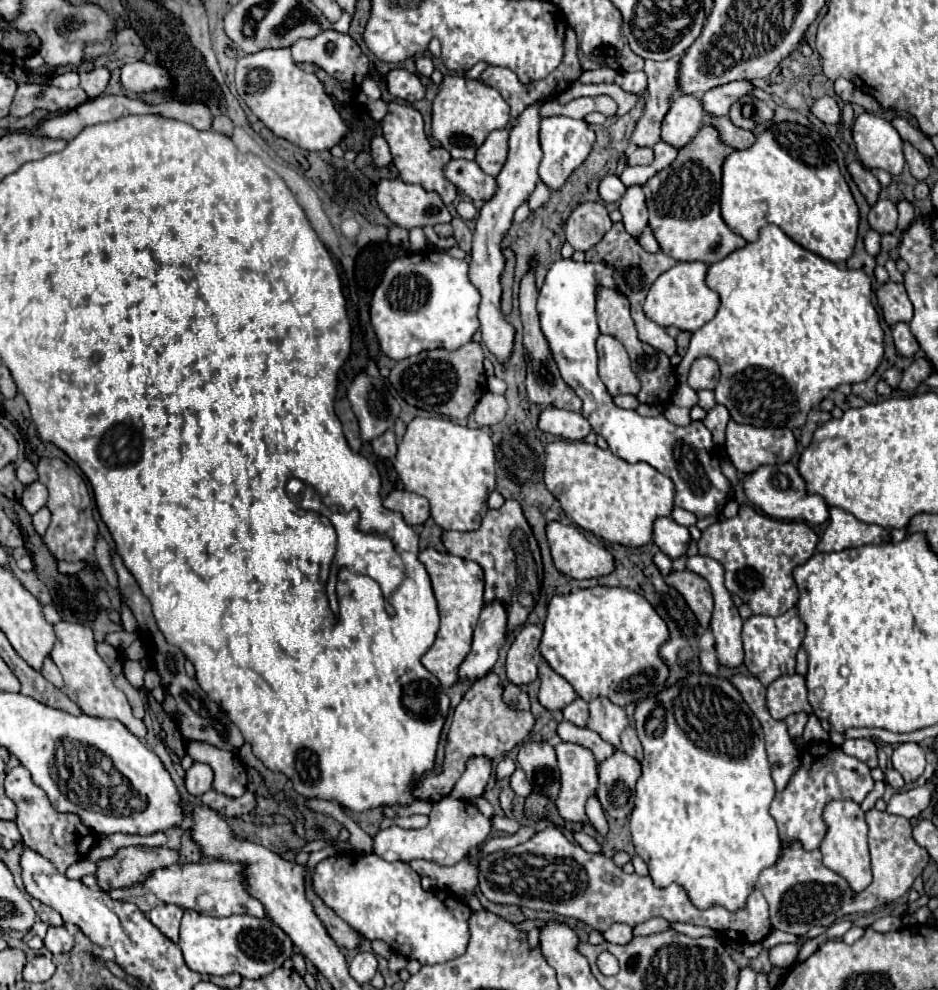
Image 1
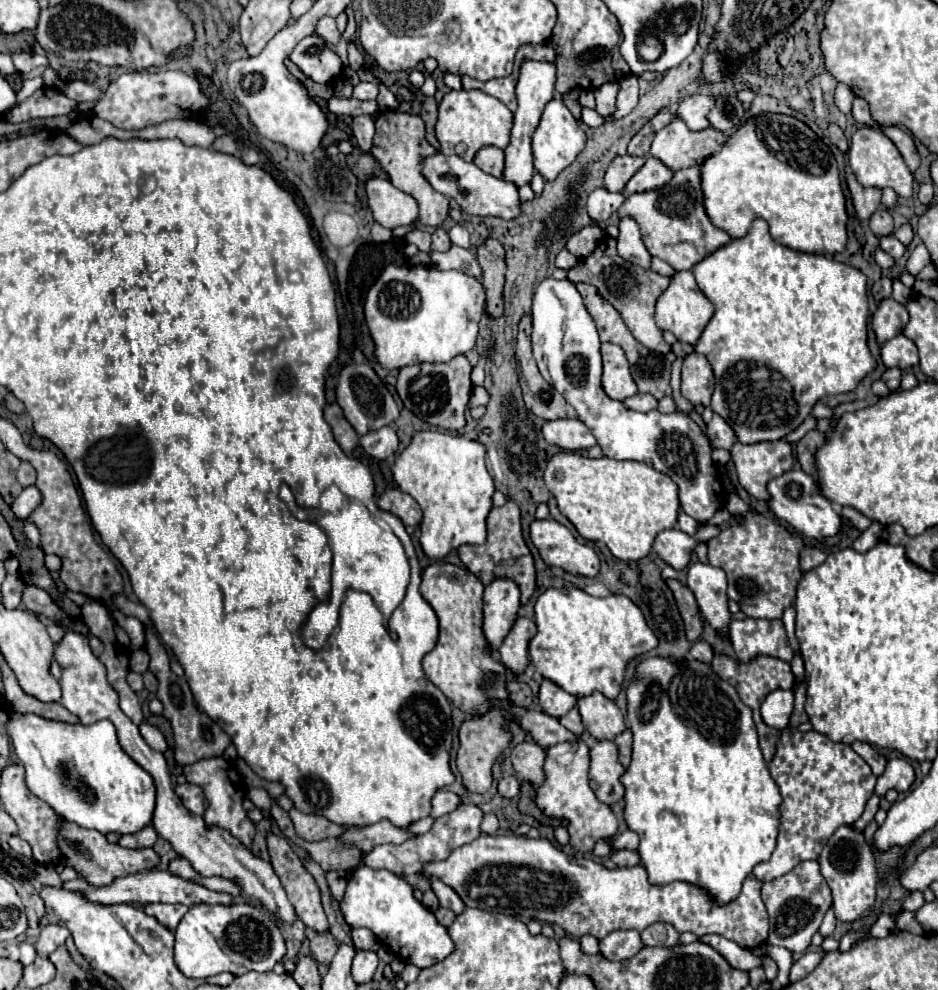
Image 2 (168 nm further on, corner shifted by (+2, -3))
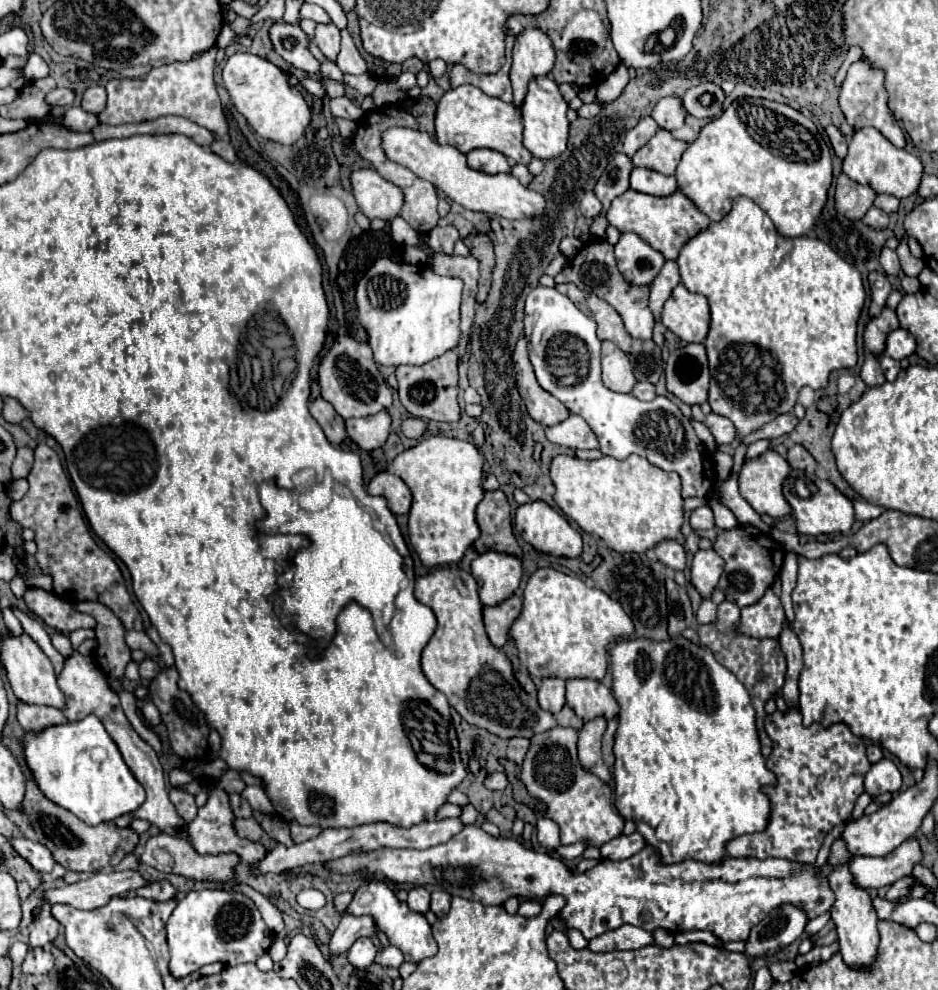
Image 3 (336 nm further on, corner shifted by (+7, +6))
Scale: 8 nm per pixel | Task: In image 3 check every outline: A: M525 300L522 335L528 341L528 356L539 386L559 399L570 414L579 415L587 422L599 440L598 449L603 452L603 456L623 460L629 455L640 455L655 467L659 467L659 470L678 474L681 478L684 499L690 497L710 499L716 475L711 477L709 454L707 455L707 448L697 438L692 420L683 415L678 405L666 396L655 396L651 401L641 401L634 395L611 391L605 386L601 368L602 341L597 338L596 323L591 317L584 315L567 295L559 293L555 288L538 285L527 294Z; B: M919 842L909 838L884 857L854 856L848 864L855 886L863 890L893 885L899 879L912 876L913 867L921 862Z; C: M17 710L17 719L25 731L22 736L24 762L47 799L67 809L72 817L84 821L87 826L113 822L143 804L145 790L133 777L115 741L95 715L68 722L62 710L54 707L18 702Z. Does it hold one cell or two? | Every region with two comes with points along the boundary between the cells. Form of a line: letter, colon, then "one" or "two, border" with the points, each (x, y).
A: one
B: one
C: two, border (67, 722), (48, 726), (37, 733), (25, 732)

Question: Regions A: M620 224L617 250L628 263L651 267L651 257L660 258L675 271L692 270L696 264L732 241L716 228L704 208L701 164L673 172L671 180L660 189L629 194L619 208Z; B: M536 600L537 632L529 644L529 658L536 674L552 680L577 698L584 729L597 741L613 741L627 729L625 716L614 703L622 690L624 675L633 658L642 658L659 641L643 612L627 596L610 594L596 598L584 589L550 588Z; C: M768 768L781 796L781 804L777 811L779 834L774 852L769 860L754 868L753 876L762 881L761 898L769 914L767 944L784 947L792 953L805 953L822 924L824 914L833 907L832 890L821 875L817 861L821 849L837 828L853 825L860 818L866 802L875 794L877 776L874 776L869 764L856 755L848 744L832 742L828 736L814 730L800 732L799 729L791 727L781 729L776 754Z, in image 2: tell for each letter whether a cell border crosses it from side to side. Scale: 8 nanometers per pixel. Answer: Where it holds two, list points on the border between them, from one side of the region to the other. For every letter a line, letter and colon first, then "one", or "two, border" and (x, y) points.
A: two, border (620, 217), (629, 214), (635, 218), (639, 226), (641, 240), (651, 256)
B: two, border (577, 699), (594, 691), (600, 691), (613, 701)
C: two, border (816, 860), (806, 859), (800, 861), (785, 873), (762, 883)

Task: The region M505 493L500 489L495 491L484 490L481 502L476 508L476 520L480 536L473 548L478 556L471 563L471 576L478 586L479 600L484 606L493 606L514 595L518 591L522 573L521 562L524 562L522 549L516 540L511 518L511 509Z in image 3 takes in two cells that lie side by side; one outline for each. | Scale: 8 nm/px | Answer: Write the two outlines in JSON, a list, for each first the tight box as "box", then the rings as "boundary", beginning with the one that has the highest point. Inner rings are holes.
[{"box":[473,489,524,558],"boundary":[[[500,489],[484,490],[475,512],[480,536],[473,548],[478,554],[491,549],[519,558],[524,557],[516,540],[509,506],[505,493]]]},{"box":[471,551,523,606],"boundary":[[[484,551],[472,561],[471,576],[478,586],[479,600],[484,606],[493,606],[518,591],[523,558],[499,551]]]}]

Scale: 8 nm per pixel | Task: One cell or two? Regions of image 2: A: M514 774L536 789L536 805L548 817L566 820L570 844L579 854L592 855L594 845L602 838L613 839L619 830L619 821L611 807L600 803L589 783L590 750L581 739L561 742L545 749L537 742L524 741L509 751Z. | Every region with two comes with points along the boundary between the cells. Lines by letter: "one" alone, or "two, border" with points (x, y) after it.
A: two, border (545, 749), (543, 762), (545, 779), (537, 787)

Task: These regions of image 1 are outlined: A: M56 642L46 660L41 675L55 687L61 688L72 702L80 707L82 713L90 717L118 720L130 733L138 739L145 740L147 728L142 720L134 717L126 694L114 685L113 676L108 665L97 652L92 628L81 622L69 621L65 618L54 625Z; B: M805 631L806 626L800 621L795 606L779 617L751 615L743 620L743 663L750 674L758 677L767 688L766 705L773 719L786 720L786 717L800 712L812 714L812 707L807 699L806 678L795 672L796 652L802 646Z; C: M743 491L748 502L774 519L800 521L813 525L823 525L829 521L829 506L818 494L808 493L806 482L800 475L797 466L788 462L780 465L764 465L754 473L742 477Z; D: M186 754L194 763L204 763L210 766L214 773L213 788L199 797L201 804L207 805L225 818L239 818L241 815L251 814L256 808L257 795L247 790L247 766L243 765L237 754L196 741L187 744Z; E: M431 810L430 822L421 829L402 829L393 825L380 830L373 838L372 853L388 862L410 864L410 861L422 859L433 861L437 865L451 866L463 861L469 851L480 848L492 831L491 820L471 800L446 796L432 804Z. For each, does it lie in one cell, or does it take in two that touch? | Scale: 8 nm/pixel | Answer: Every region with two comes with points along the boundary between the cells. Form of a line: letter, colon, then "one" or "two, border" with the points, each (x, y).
A: two, border (49, 655), (60, 673), (62, 688)
B: two, border (795, 672), (779, 676), (766, 687)
C: one
D: two, border (212, 788), (230, 797), (239, 796), (247, 790)
E: one

